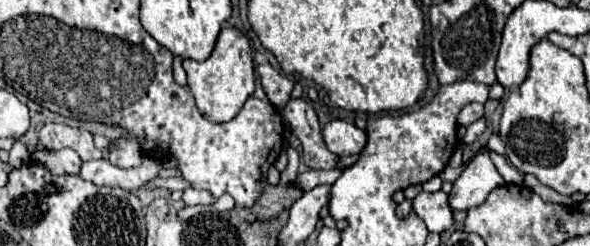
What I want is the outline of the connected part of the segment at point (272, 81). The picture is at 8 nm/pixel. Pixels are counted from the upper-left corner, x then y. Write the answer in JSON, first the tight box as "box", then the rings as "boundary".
{"box":[257,63,293,109],"boundary":[[[269,63],[259,65],[257,73],[259,73],[263,91],[265,91],[267,99],[271,101],[271,105],[277,107],[277,109],[283,109],[289,101],[289,95],[291,95],[291,89],[293,89],[293,79],[277,73]]]}

